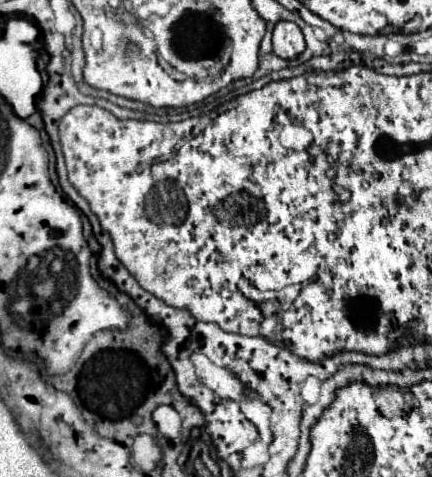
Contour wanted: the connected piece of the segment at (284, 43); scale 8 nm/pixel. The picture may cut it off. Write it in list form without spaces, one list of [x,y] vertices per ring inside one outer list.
[[[278,22],[272,40],[274,40],[274,54],[284,60],[294,60],[306,48],[304,34],[294,22]]]

